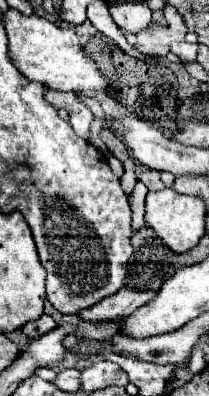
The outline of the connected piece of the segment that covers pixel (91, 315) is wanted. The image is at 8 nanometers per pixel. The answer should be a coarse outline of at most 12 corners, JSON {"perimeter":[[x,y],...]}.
{"perimeter":[[130,287],[80,313],[84,321],[120,319],[154,299]]}

